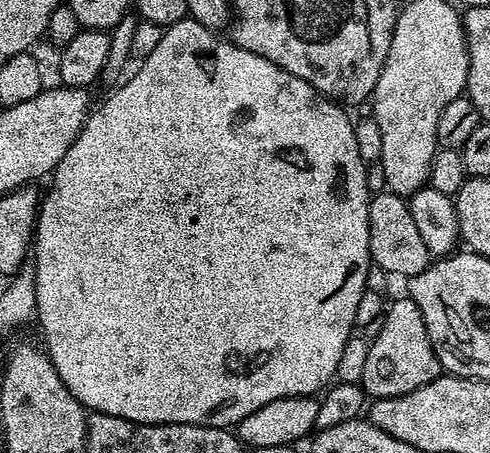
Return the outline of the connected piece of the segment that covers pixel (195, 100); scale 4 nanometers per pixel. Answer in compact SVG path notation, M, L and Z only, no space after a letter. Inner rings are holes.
M187 18L169 25L165 29L164 39L156 45L156 50L141 61L134 73L131 71L113 89L114 92L102 105L95 107L86 117L86 125L80 130L76 142L68 146L68 154L54 167L49 177L50 189L46 196L41 197L38 218L32 241L32 267L36 282L36 302L38 303L37 327L42 327L42 340L46 353L50 355L52 366L56 366L56 374L60 374L60 382L68 386L68 390L82 403L82 407L91 413L103 412L116 418L131 420L137 424L199 424L201 428L225 428L237 426L252 410L260 410L260 406L268 406L268 402L293 396L314 396L321 393L337 377L340 366L340 354L344 346L352 338L352 330L356 325L356 305L360 303L363 292L367 291L366 279L370 276L372 261L368 238L368 206L372 188L366 185L367 161L360 158L360 150L356 150L355 121L346 117L347 109L341 103L317 92L312 85L304 82L304 78L296 78L296 74L288 74L280 66L268 62L268 58L260 58L260 54L252 54L229 39L214 40L215 33L193 18Z

